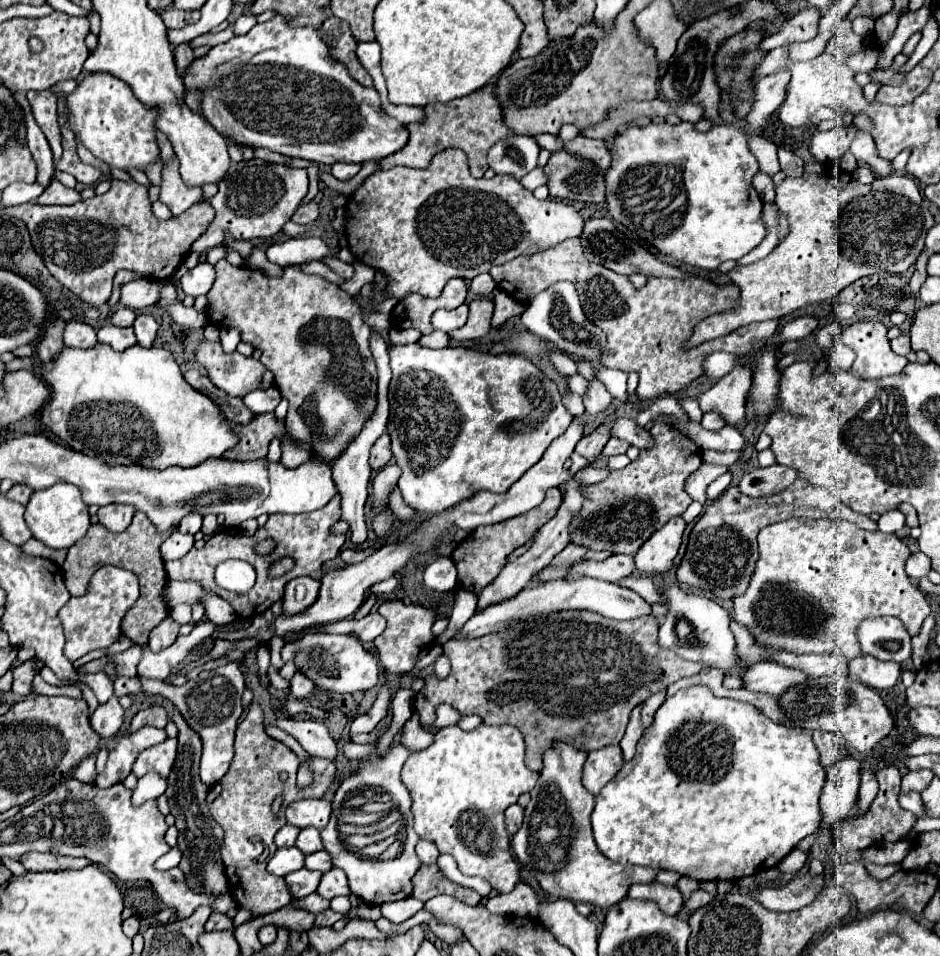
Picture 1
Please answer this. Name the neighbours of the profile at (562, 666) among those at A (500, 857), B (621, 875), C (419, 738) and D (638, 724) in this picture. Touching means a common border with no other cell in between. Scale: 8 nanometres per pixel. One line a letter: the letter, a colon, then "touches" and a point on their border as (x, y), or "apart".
A: touches (523, 739)
B: touches (563, 743)
C: touches (420, 723)
D: touches (633, 709)

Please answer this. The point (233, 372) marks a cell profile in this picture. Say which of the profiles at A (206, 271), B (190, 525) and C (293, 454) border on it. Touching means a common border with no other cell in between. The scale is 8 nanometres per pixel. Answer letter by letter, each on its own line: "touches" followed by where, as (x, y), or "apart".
A: apart
B: apart
C: apart

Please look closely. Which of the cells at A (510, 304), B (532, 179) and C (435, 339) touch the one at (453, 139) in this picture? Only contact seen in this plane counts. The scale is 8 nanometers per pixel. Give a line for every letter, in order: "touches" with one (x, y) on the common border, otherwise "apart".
A: apart
B: apart
C: apart

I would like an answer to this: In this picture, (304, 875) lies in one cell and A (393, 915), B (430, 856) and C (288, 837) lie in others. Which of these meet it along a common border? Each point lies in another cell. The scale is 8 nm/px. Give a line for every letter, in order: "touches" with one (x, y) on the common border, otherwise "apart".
A: apart
B: apart
C: apart

